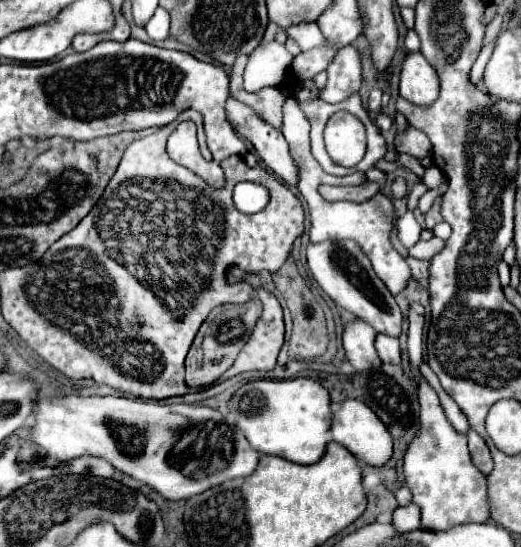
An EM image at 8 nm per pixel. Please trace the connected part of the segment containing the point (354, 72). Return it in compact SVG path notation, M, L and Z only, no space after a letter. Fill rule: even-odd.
M347 45L339 49L327 67L329 81L321 91L321 99L327 103L339 103L361 87L361 57L355 47Z

